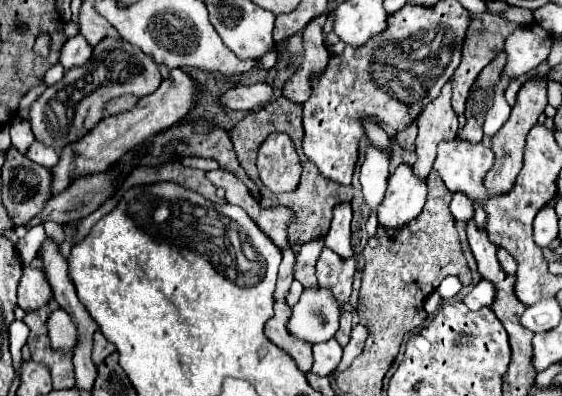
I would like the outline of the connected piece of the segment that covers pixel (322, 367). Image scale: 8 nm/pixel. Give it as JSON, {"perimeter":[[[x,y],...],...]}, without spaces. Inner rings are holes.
{"perimeter":[[[333,338],[331,342],[323,342],[319,346],[313,346],[313,358],[315,358],[315,364],[313,364],[311,372],[319,374],[319,376],[331,376],[341,362],[339,342]]]}

